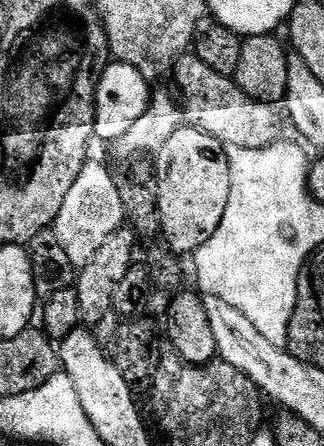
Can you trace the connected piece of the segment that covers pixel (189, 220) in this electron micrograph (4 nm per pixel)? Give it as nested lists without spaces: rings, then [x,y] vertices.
[[[197,129],[193,132],[180,132],[178,137],[172,139],[167,150],[163,151],[163,158],[160,159],[160,168],[162,168],[160,204],[163,207],[168,239],[171,240],[174,248],[185,251],[188,256],[196,252],[197,244],[204,242],[212,234],[213,227],[216,227],[217,220],[222,217],[228,201],[228,167],[218,151],[221,145],[213,135],[207,135]]]

